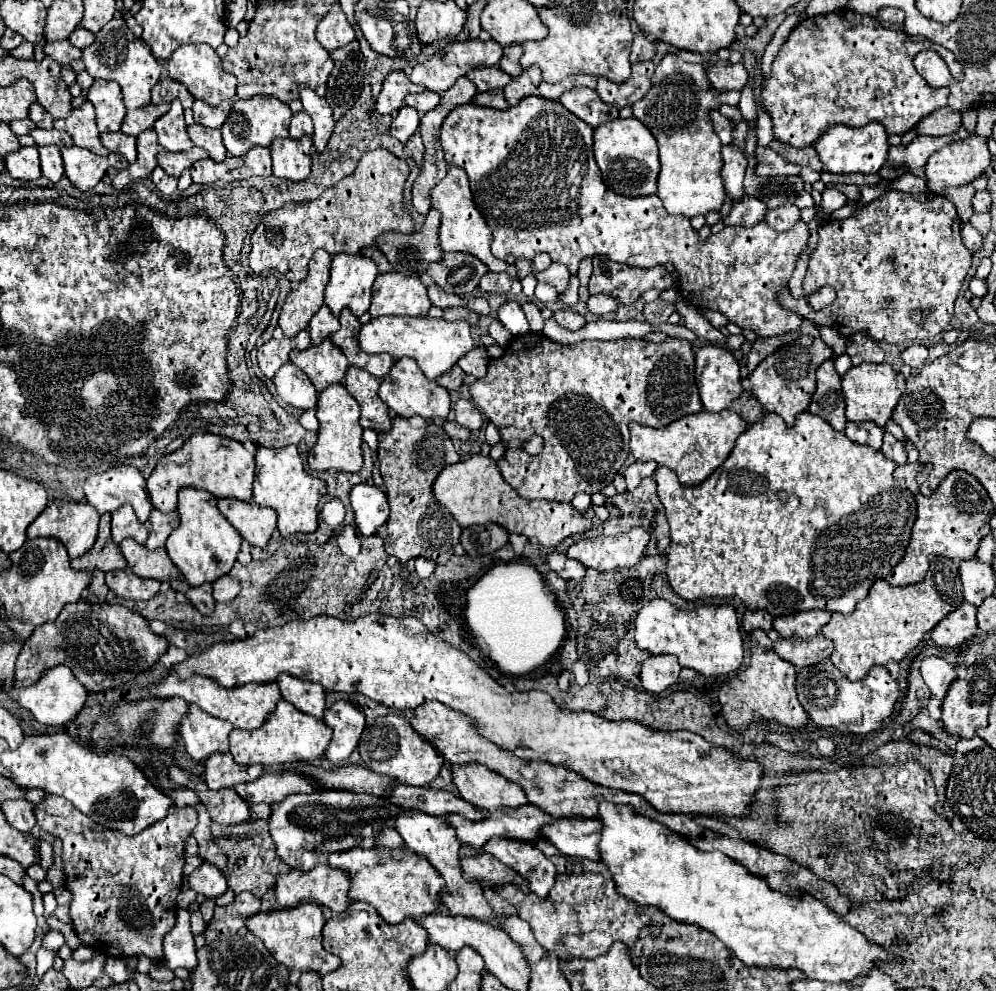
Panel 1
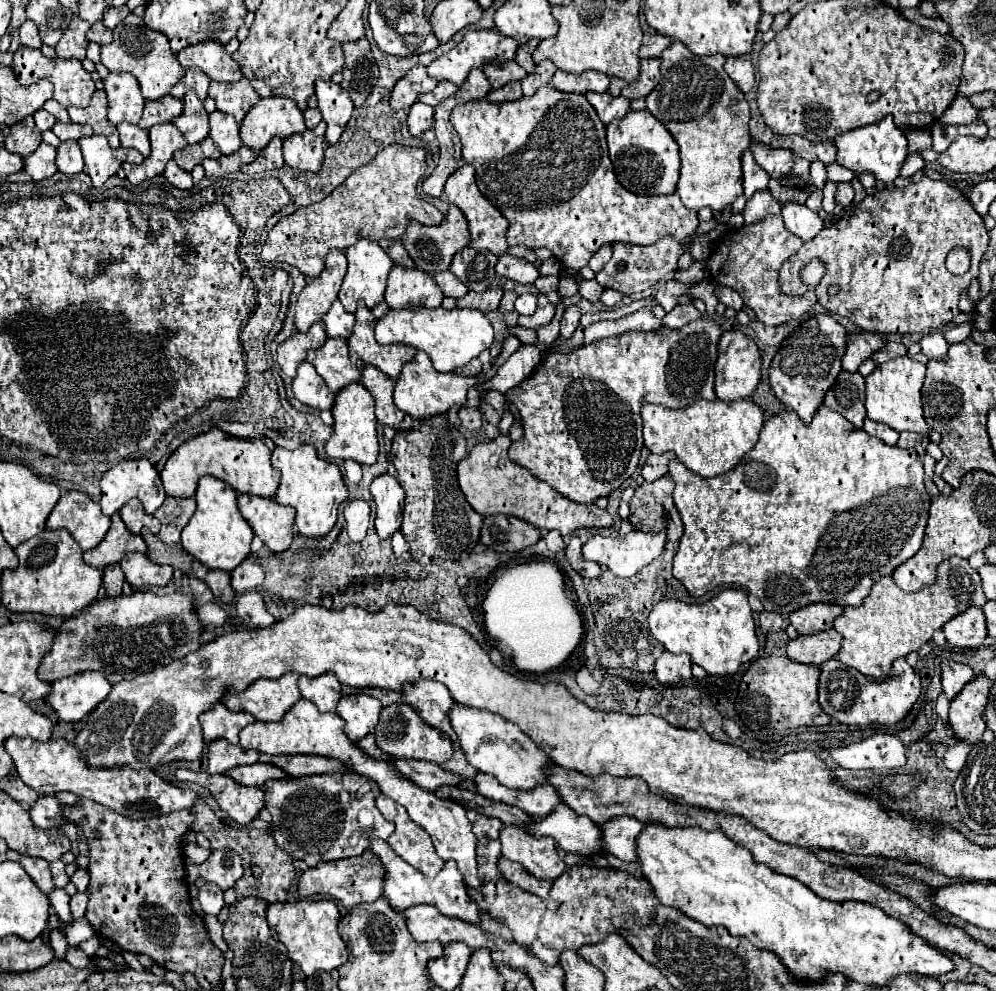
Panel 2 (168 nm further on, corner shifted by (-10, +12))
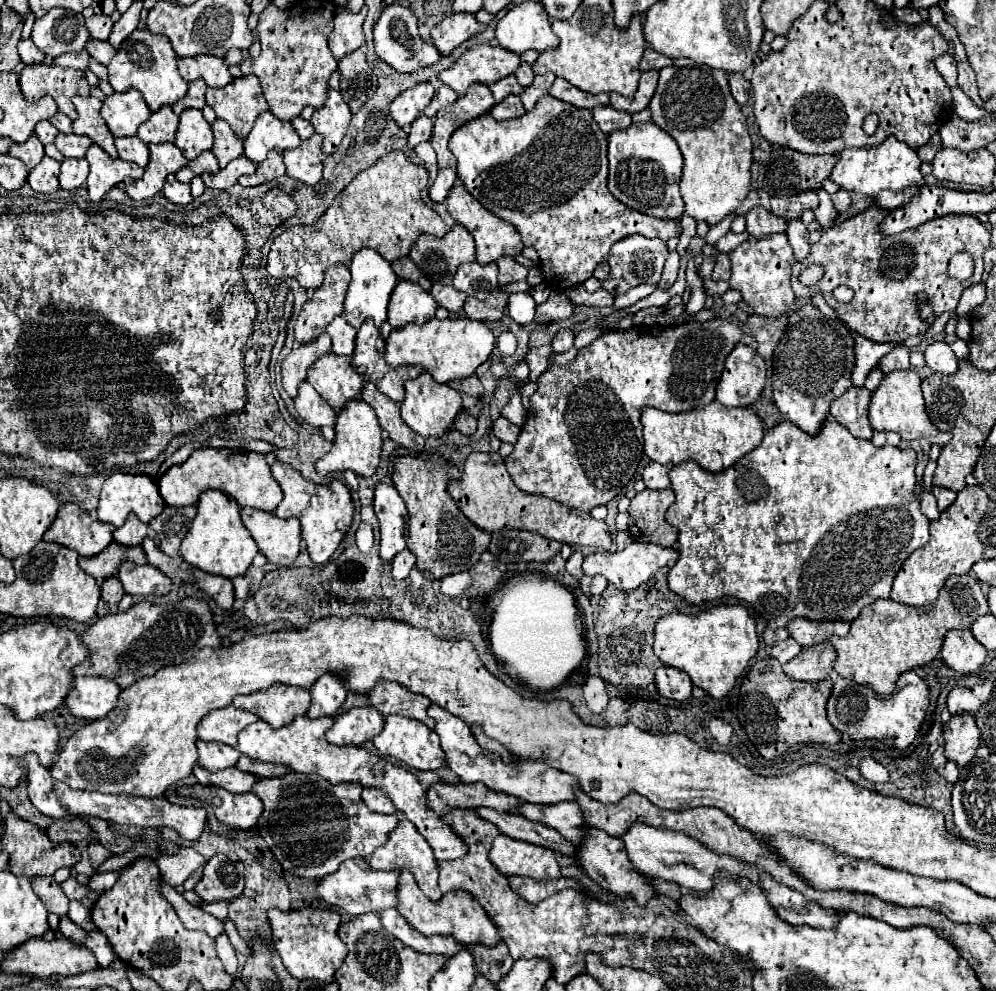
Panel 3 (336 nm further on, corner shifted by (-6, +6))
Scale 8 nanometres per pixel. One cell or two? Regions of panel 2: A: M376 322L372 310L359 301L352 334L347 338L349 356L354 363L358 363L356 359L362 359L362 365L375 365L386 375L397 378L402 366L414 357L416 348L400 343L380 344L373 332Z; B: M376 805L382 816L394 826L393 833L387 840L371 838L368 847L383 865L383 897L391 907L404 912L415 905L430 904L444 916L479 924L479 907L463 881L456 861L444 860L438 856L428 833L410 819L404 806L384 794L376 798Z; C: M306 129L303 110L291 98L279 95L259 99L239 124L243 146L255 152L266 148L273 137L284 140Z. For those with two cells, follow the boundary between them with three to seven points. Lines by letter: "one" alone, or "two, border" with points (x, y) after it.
A: one
B: two, border (387, 840), (387, 844), (397, 855), (429, 876), (433, 876), (441, 868), (445, 860)
C: one

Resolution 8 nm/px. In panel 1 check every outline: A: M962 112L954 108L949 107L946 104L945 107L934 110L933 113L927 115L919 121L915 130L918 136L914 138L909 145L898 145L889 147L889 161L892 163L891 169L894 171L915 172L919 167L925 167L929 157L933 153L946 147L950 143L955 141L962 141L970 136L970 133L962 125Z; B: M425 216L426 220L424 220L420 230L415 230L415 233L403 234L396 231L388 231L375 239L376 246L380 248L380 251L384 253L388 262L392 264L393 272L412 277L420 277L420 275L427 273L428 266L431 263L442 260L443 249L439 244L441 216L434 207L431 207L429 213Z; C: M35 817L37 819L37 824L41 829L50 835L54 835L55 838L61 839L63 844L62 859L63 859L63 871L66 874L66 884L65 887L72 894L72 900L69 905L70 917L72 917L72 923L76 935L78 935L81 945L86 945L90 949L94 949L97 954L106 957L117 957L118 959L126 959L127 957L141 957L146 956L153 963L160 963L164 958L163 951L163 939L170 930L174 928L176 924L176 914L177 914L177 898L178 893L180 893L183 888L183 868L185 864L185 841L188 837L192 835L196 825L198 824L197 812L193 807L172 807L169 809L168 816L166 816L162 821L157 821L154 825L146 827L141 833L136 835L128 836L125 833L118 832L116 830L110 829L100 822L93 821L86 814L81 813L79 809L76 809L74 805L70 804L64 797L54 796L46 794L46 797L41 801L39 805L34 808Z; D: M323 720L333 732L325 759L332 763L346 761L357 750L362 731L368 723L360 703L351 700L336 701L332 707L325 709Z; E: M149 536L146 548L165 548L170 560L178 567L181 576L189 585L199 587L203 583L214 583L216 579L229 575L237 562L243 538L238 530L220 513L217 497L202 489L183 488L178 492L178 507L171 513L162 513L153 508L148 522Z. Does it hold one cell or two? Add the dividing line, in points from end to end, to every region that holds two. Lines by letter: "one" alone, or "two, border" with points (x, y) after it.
A: two, border (962, 126), (955, 132), (942, 136), (918, 135)
B: one
C: one
D: one
E: two, border (177, 509), (179, 522), (167, 536), (164, 544), (165, 547)

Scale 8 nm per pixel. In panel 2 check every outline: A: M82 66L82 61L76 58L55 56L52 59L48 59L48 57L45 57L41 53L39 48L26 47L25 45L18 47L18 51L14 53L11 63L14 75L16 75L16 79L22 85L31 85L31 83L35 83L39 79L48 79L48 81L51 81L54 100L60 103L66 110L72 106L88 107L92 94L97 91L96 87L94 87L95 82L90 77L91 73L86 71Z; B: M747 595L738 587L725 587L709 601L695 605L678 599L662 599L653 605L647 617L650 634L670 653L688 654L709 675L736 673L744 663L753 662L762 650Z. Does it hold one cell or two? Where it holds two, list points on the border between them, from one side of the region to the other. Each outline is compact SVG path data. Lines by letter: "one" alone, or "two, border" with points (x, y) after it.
A: one
B: one

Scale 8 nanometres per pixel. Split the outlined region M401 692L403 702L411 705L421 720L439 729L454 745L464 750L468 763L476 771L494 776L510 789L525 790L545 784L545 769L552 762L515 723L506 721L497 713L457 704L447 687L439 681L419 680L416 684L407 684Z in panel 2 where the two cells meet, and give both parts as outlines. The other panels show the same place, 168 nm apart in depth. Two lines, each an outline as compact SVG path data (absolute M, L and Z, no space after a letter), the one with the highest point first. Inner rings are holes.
M419 680L416 684L407 684L403 694L403 702L411 705L433 728L439 729L454 745L459 744L456 732L450 723L450 710L457 704L444 684L433 680Z
M461 704L454 705L450 710L450 723L458 737L458 746L464 750L468 763L476 771L494 776L498 782L510 789L525 790L545 784L545 769L552 762L515 723L506 721L497 713Z

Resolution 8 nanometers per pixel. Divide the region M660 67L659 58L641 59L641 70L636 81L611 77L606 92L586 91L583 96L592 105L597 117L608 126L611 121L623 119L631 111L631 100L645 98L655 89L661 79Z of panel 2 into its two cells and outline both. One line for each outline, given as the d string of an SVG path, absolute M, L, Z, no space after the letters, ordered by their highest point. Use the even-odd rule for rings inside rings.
M659 58L641 59L641 70L636 81L629 82L611 77L608 93L614 97L626 96L629 100L645 98L655 89L661 79L660 67Z
M586 91L583 96L587 99L588 104L592 105L596 111L597 117L608 126L615 119L623 119L626 113L631 111L631 100L626 96L620 95L614 97L608 93L596 93L594 91Z

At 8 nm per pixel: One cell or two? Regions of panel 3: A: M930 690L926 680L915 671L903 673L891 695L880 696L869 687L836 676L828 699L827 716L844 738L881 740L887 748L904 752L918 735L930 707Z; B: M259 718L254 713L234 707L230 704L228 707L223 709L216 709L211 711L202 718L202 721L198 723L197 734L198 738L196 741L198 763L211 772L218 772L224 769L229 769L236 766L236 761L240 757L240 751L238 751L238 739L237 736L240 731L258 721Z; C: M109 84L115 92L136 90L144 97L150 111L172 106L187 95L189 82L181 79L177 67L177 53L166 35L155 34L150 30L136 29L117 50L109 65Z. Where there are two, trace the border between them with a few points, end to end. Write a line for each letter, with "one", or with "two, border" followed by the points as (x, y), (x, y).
A: one
B: two, border (199, 739), (224, 742), (236, 748)
C: one

